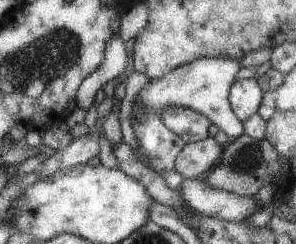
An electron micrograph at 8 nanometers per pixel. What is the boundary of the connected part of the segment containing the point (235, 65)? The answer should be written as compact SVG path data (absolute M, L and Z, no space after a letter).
M201 57L179 65L161 78L150 79L144 88L136 92L133 106L142 113L151 111L156 115L169 107L188 108L205 115L210 123L226 134L228 141L239 138L244 133L244 124L229 106L229 90L240 68L239 61L232 58Z

